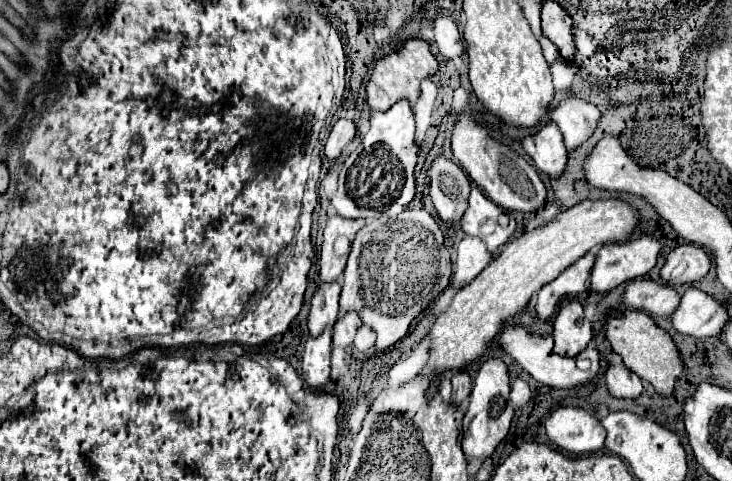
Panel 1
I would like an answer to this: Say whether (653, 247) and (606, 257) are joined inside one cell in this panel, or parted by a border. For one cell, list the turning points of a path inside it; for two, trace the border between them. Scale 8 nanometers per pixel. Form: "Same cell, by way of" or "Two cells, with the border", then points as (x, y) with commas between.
Same cell, by way of (636, 251)

